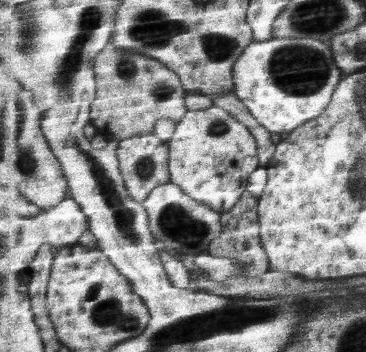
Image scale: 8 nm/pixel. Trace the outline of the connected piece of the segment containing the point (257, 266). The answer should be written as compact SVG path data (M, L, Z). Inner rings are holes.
M251 192L244 193L238 205L234 209L223 213L224 232L220 238L212 242L210 253L214 256L230 256L244 264L244 277L260 277L272 270L272 261L268 251L264 248L261 236L261 222L259 206L261 197L254 196Z

